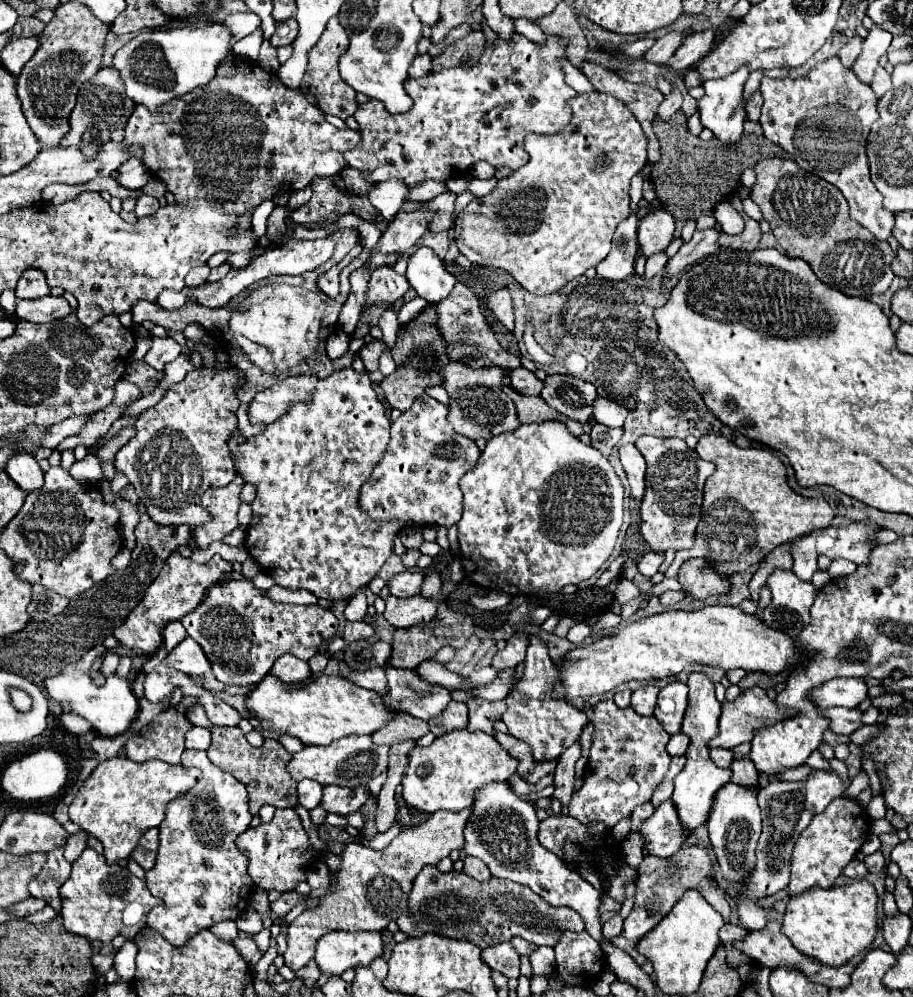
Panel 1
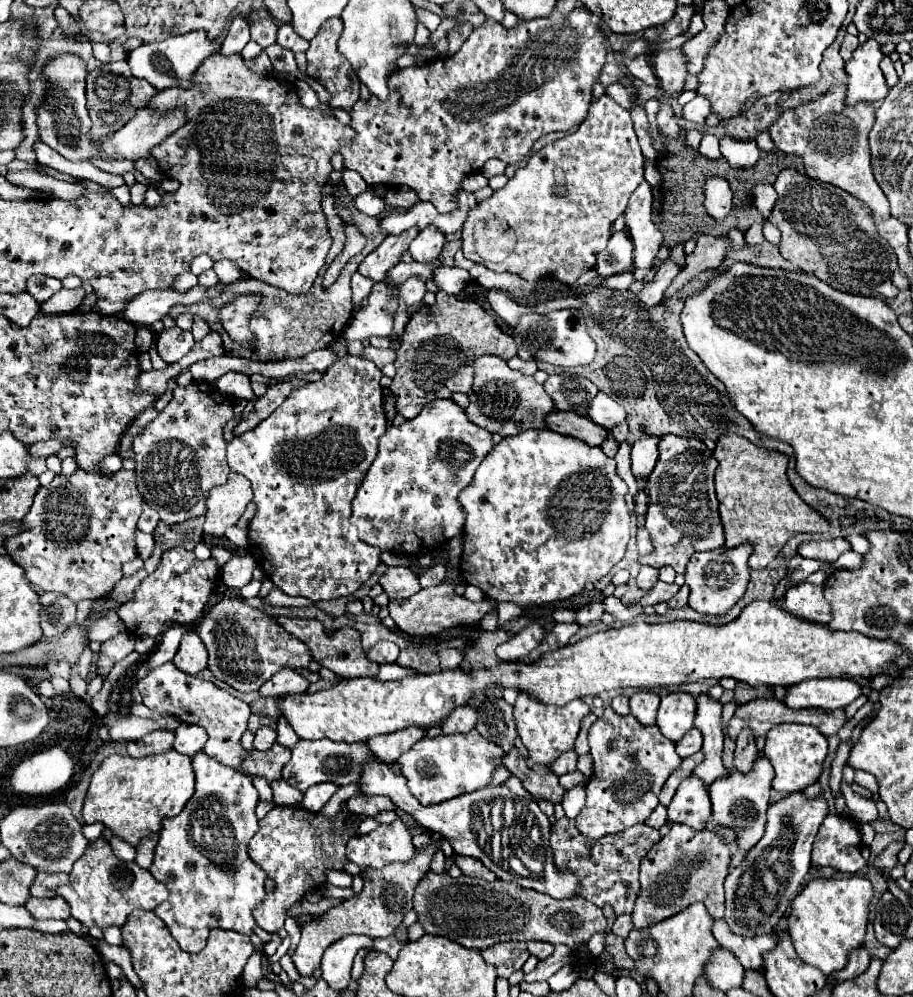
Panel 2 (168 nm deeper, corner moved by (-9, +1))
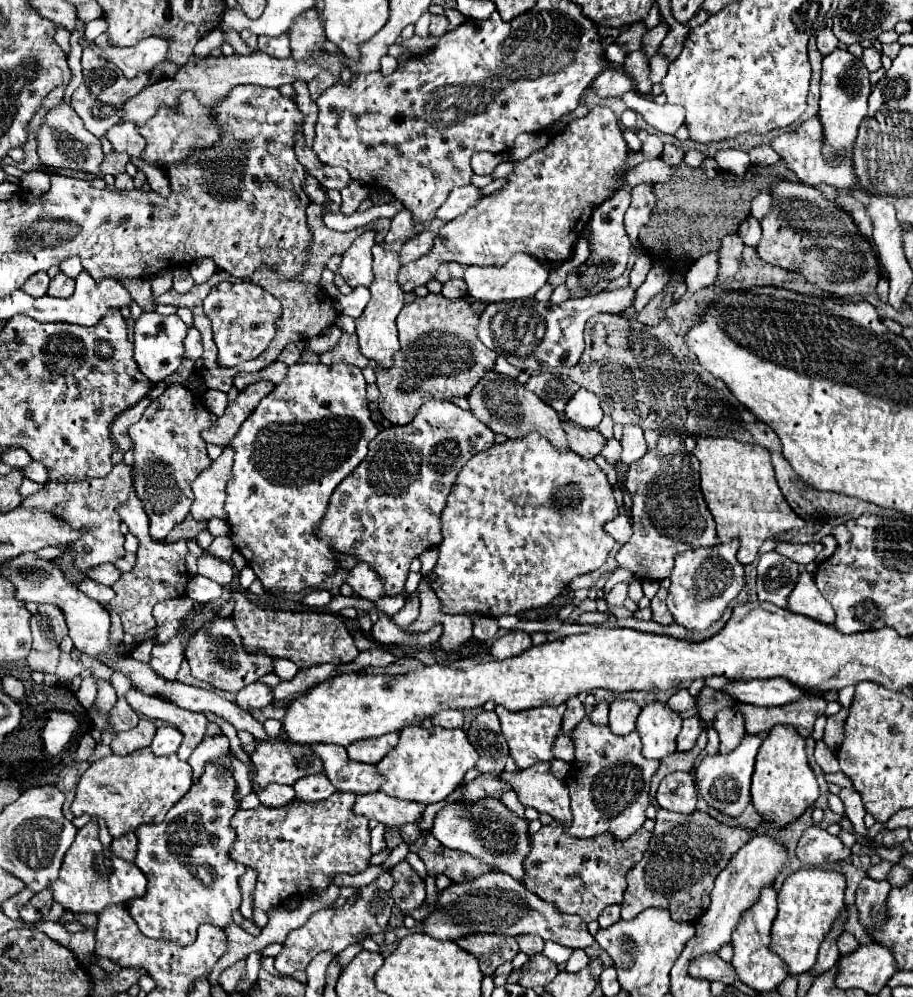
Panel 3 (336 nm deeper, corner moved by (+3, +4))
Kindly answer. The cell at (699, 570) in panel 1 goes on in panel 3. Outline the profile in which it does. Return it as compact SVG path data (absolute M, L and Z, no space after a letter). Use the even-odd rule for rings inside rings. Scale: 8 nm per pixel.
M731 540L727 544L697 548L675 556L675 568L671 572L671 588L667 596L667 610L673 614L677 624L685 626L687 630L705 630L721 618L729 602L745 586L743 564L739 564L735 558L737 548L739 542Z

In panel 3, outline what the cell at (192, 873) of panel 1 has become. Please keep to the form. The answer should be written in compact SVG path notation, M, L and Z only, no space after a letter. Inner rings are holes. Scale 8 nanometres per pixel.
M207 764L201 780L167 812L161 824L137 828L139 854L135 864L141 866L141 872L147 876L147 894L127 902L127 910L145 936L187 946L195 940L199 924L207 922L225 928L231 922L231 912L241 904L237 882L245 872L243 864L229 858L231 844L235 842L235 828L229 824L237 810L233 794L233 776Z

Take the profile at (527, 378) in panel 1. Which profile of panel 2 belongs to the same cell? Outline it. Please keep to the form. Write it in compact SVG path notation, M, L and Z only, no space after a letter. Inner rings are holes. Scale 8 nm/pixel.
M495 355L475 357L473 361L475 381L469 393L469 407L465 409L467 419L489 433L499 433L501 437L517 435L525 429L543 429L543 415L555 411L553 399L547 395L543 385L539 385L531 375L523 375L507 365L505 359Z

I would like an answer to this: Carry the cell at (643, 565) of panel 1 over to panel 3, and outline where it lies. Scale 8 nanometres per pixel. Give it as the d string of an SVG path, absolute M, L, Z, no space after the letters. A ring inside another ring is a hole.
M617 584L617 586L605 596L605 602L607 602L609 606L621 606L623 600L627 598L627 588L629 588L629 584Z

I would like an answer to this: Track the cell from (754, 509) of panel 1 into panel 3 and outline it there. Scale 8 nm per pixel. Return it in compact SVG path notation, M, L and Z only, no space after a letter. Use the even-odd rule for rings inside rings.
M699 438L693 456L701 462L701 492L715 518L717 536L721 542L733 538L741 542L737 552L741 564L751 564L767 538L807 524L783 498L767 448L759 444L743 444L733 438Z

